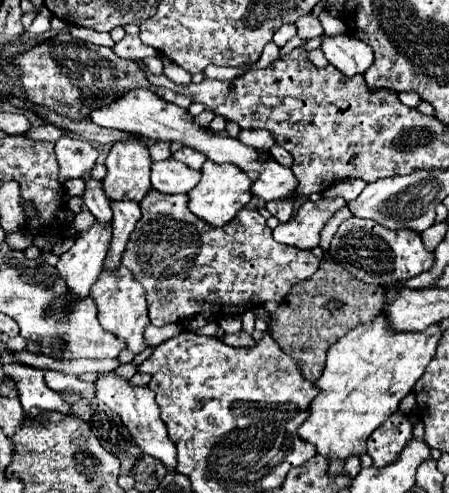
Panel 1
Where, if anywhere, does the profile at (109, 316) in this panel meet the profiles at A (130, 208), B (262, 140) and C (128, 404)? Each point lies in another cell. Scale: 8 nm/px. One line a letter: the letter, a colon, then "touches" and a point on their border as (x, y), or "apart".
A: touches (113, 269)
B: apart
C: apart

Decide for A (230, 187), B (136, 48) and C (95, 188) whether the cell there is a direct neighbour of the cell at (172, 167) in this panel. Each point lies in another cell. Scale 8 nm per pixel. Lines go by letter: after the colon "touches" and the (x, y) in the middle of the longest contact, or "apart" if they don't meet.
A: touches (197, 183)
B: apart
C: apart

